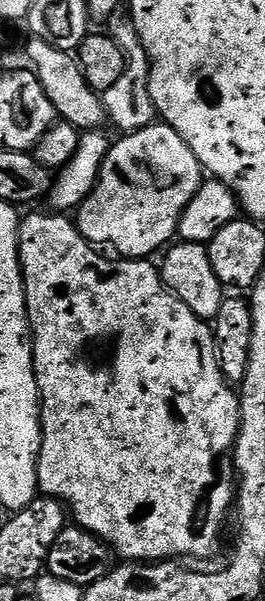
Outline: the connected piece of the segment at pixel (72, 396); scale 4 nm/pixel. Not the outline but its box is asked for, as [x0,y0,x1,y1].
[18,211,242,562]

